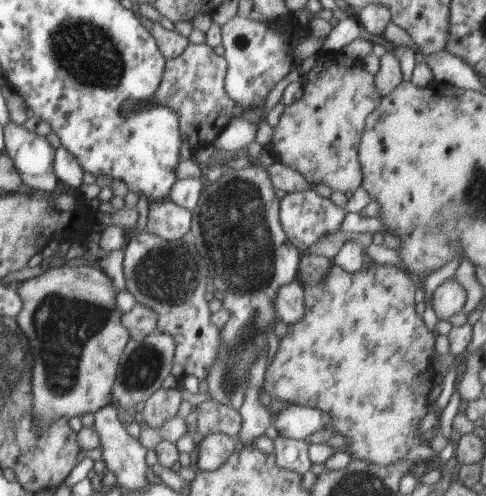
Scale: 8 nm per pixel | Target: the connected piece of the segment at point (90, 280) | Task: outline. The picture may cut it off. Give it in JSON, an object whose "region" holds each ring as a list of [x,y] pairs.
{"region":[[[64,265],[24,280],[16,292],[22,298],[22,310],[16,316],[16,324],[24,326],[24,334],[28,334],[36,358],[36,382],[33,382],[35,423],[46,426],[60,417],[70,420],[87,412],[94,414],[110,404],[113,400],[112,384],[124,346],[128,344],[129,332],[120,322],[120,310],[116,307],[118,292],[112,280],[98,267]]]}

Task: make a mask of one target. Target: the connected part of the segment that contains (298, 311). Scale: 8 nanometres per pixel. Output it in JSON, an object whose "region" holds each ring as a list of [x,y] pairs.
{"region":[[[294,281],[283,285],[273,299],[276,316],[286,325],[295,324],[304,317],[304,300],[303,286],[300,283]]]}

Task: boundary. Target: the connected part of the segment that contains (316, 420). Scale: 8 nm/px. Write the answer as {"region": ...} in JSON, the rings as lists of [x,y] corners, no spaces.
{"region":[[[293,405],[278,412],[272,426],[282,437],[306,440],[311,434],[327,428],[328,422],[329,417],[319,409]]]}

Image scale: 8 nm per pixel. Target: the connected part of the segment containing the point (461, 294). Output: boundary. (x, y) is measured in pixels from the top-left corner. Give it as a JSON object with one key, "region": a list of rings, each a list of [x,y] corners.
{"region":[[[454,278],[446,280],[433,295],[432,304],[439,320],[461,312],[467,300],[467,293]]]}

